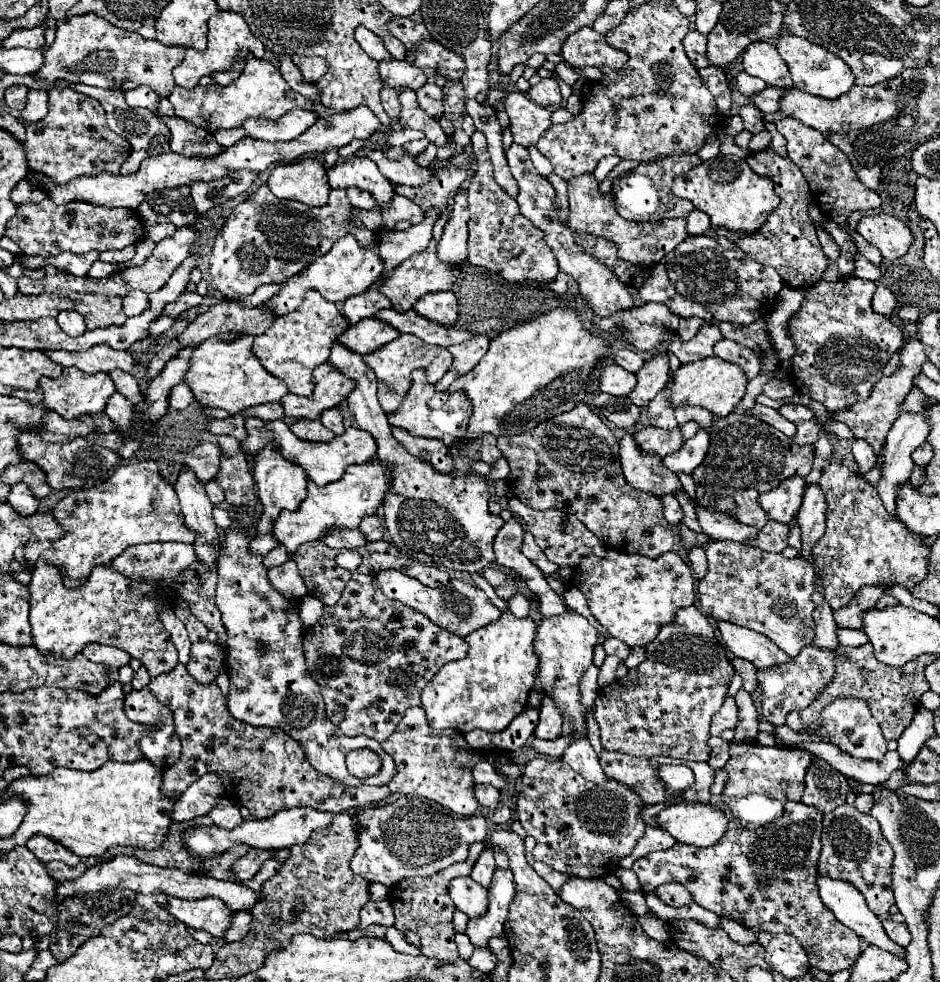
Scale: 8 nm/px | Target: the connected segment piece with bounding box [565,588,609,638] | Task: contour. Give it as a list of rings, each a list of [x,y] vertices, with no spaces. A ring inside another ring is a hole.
[[[571,588],[571,590],[567,590],[567,592],[565,592],[565,602],[567,602],[567,606],[571,606],[577,614],[585,616],[585,618],[597,628],[599,634],[603,634],[605,638],[609,638],[609,632],[607,632],[607,630],[597,622],[597,618],[591,614],[589,604],[587,604],[587,600],[585,600],[585,596],[583,596],[583,592],[581,592],[579,588]]]

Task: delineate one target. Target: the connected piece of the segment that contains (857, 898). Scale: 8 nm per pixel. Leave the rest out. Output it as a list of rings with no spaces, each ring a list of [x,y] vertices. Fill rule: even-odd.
[[[817,874],[817,888],[819,888],[819,896],[821,896],[823,904],[835,914],[835,918],[837,918],[841,924],[845,924],[847,928],[851,928],[855,934],[859,934],[859,936],[861,936],[863,940],[867,940],[869,944],[879,946],[879,948],[883,948],[883,950],[889,950],[889,952],[893,952],[893,954],[897,954],[897,956],[905,956],[905,948],[901,948],[901,946],[897,946],[897,944],[893,944],[893,942],[889,940],[889,936],[883,932],[881,920],[879,920],[873,912],[869,912],[869,906],[867,906],[867,902],[865,902],[865,898],[861,896],[861,892],[859,892],[853,884],[849,884],[847,880],[833,880],[833,878],[829,878],[829,876]]]

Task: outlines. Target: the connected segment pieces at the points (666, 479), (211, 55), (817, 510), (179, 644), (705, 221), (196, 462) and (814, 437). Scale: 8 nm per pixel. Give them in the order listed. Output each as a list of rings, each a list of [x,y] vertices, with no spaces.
[[[627,434],[619,442],[619,446],[621,446],[619,456],[621,456],[623,474],[633,488],[651,492],[655,496],[663,496],[667,492],[675,494],[681,488],[677,474],[667,470],[657,454],[643,452],[633,440],[633,434]]]
[[[221,12],[221,14],[213,16],[209,20],[207,50],[203,50],[203,52],[199,52],[199,50],[187,50],[187,56],[183,58],[183,62],[173,70],[175,84],[183,86],[183,88],[195,88],[201,76],[213,74],[217,70],[229,70],[235,64],[235,60],[237,60],[237,52],[239,50],[249,50],[257,58],[265,56],[265,46],[251,34],[247,22],[237,12]]]
[[[809,484],[805,488],[803,504],[797,512],[797,524],[801,528],[801,542],[803,542],[803,552],[801,556],[809,560],[809,552],[815,544],[825,534],[825,510],[827,502],[823,496],[823,490],[817,488],[819,484]]]
[[[163,610],[161,612],[161,620],[165,624],[165,630],[171,634],[171,640],[179,652],[179,662],[187,664],[191,658],[191,642],[187,636],[185,626],[181,624],[181,620],[177,620],[177,616],[173,614],[173,610]]]
[[[693,210],[689,216],[687,216],[687,232],[691,236],[701,236],[705,232],[705,228],[711,226],[711,220],[705,212],[701,210]]]
[[[211,442],[195,446],[185,458],[185,466],[189,466],[203,484],[217,476],[219,462],[221,462],[221,448]]]
[[[817,420],[809,422],[797,422],[797,434],[791,438],[795,444],[815,444],[819,440],[819,434],[825,432],[825,426]]]

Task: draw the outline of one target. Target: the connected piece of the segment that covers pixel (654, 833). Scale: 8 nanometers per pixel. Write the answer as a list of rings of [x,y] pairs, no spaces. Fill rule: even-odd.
[[[647,826],[645,836],[637,842],[637,846],[633,848],[633,852],[621,860],[621,866],[623,866],[623,868],[631,868],[631,864],[633,864],[635,860],[639,860],[641,856],[645,856],[645,854],[649,854],[649,852],[655,852],[655,850],[671,848],[675,842],[677,842],[677,840],[675,840],[669,832],[665,832],[663,828],[651,828],[651,826]]]

